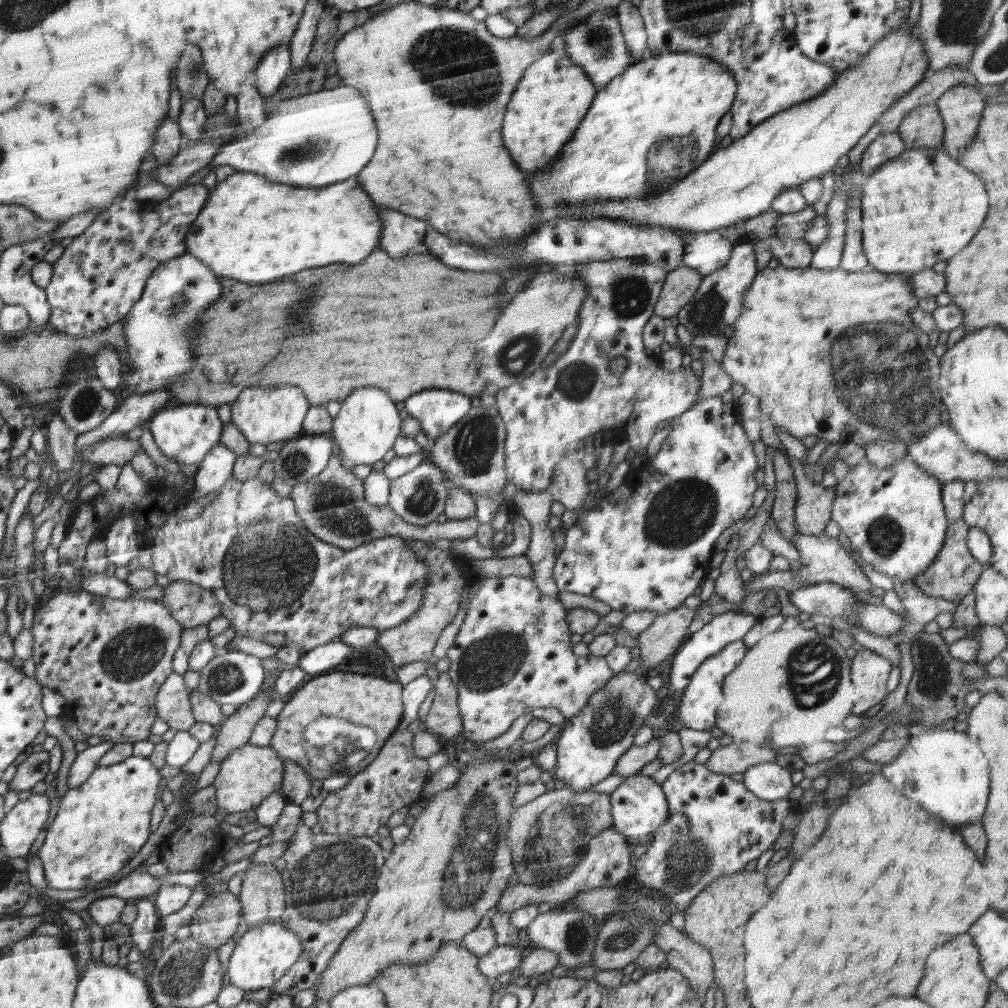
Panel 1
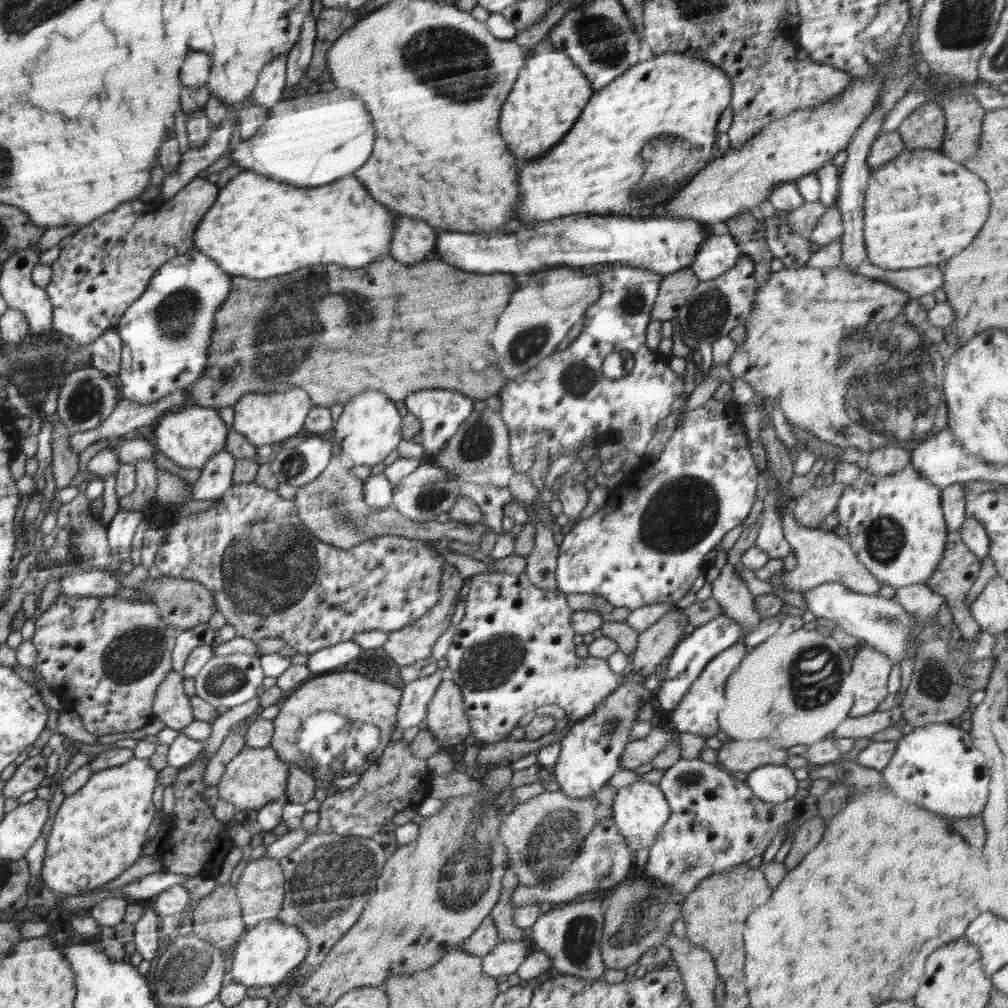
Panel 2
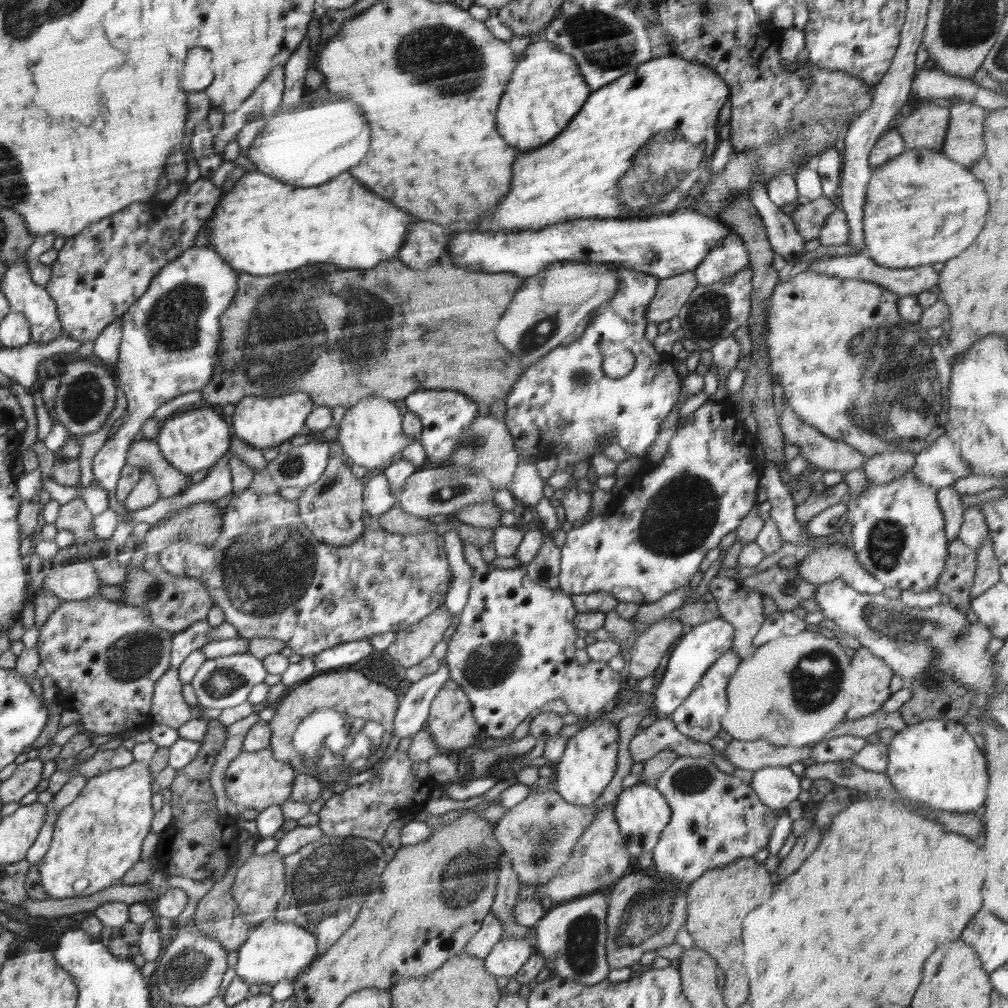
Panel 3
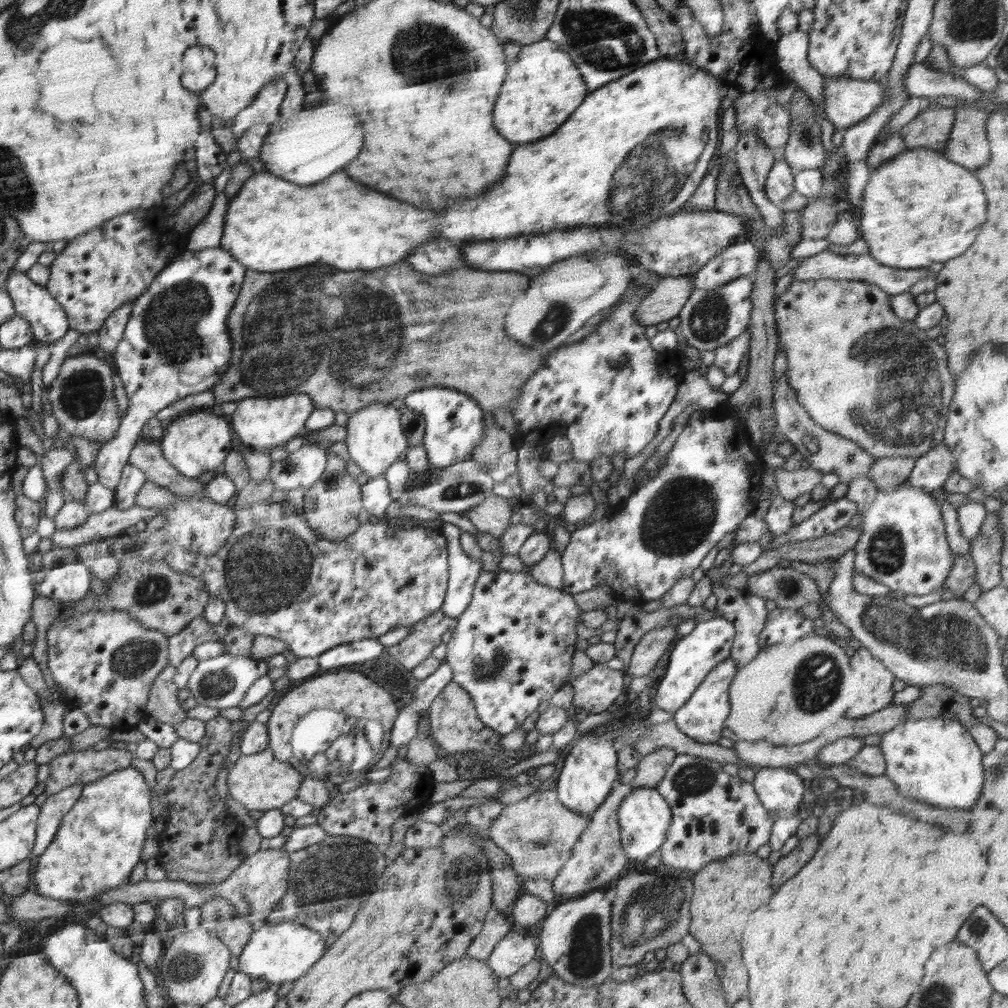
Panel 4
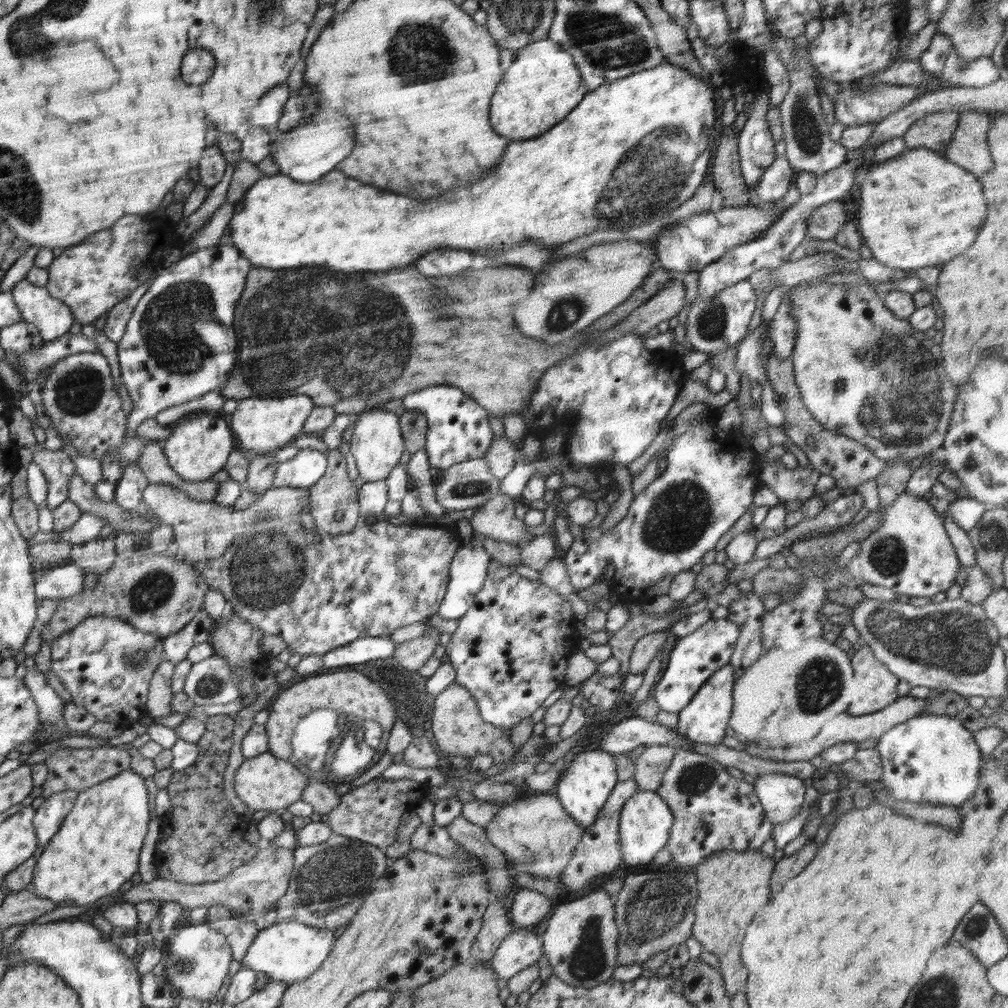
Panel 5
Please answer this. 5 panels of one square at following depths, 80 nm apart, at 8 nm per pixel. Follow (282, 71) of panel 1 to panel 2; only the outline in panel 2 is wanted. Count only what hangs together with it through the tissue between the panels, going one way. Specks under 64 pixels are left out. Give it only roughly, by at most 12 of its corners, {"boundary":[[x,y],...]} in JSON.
{"boundary":[[286,57],[262,67],[251,103],[270,110],[281,100]]}

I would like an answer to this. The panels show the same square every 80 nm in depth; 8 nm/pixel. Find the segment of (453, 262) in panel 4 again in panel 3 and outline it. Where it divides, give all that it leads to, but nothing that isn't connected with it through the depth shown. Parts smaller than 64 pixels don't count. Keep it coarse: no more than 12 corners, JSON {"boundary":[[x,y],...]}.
{"boundary":[[414,222],[398,260],[428,268],[446,254],[448,238],[432,222]]}

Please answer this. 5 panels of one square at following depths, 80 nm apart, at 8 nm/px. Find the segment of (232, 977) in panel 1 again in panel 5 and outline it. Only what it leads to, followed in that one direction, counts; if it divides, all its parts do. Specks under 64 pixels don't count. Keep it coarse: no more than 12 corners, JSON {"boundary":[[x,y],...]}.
{"boundary":[[297,921],[266,929],[241,960],[269,981],[312,976],[339,932]]}

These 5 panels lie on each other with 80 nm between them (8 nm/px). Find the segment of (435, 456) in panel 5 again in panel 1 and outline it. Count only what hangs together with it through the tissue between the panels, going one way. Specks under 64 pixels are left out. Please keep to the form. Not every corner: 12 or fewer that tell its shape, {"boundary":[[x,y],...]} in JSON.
{"boundary":[[438,388],[405,400],[430,445],[471,407],[471,396]]}

